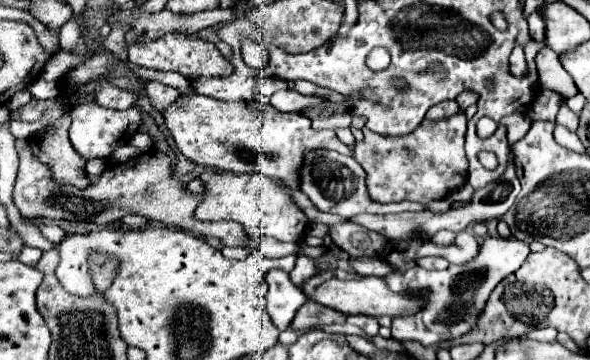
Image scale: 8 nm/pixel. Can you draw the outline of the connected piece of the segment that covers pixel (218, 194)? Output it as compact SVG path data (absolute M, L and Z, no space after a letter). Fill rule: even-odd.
M201 173L199 179L205 183L207 193L201 205L195 211L195 217L201 221L237 221L243 225L249 237L253 235L271 235L277 241L299 243L305 229L307 217L305 213L291 203L283 189L275 187L265 175L251 173L251 175L233 175L233 173Z

